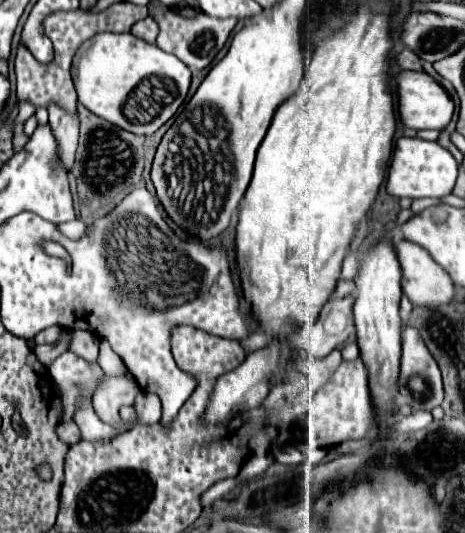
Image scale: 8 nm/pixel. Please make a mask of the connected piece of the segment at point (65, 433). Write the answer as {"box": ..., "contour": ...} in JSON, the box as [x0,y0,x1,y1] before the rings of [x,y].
{"box":[56,421,81,446],"contour":[[[74,421],[60,423],[56,432],[58,433],[58,437],[69,446],[74,445],[74,443],[77,443],[81,439],[80,430]]]}

